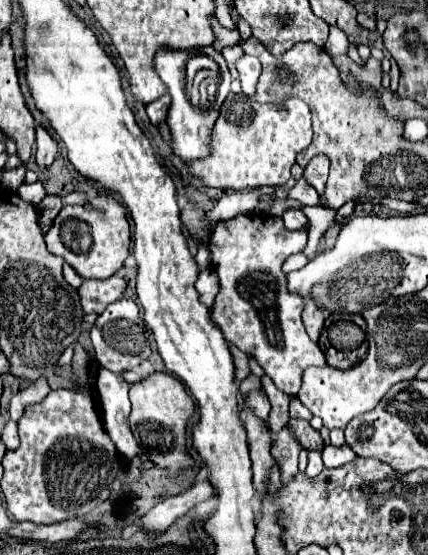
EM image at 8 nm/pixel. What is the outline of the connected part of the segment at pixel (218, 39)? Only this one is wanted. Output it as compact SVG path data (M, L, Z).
M215 18L211 20L211 28L213 28L213 32L215 32L215 42L213 42L213 46L217 48L217 50L221 50L223 46L227 46L227 44L235 44L237 42L237 34L231 34L227 28L223 28Z

